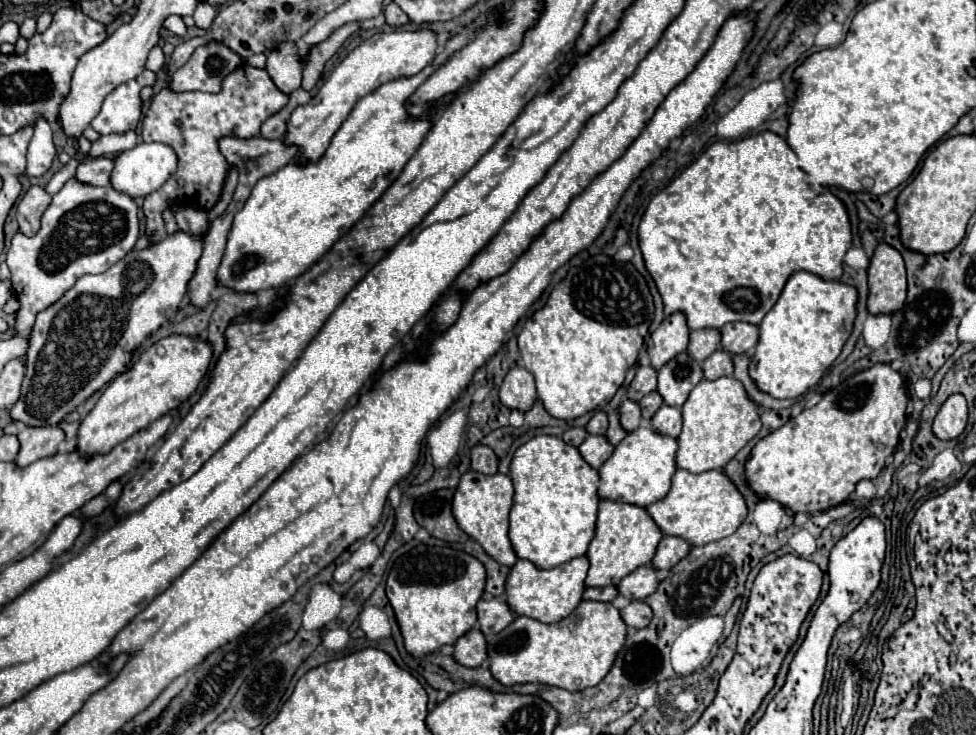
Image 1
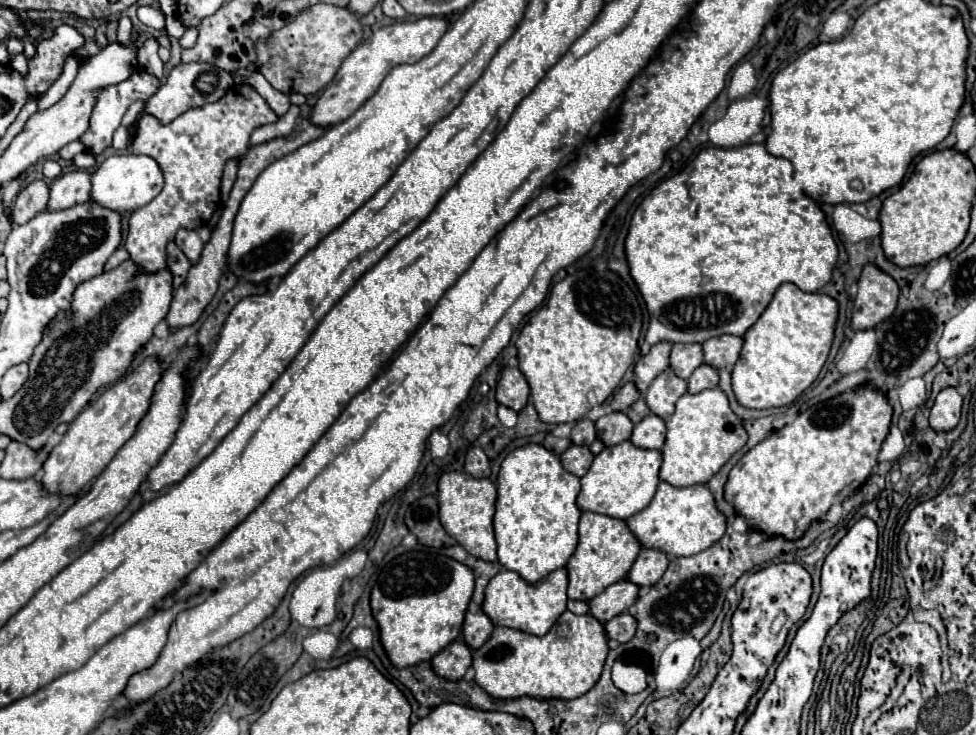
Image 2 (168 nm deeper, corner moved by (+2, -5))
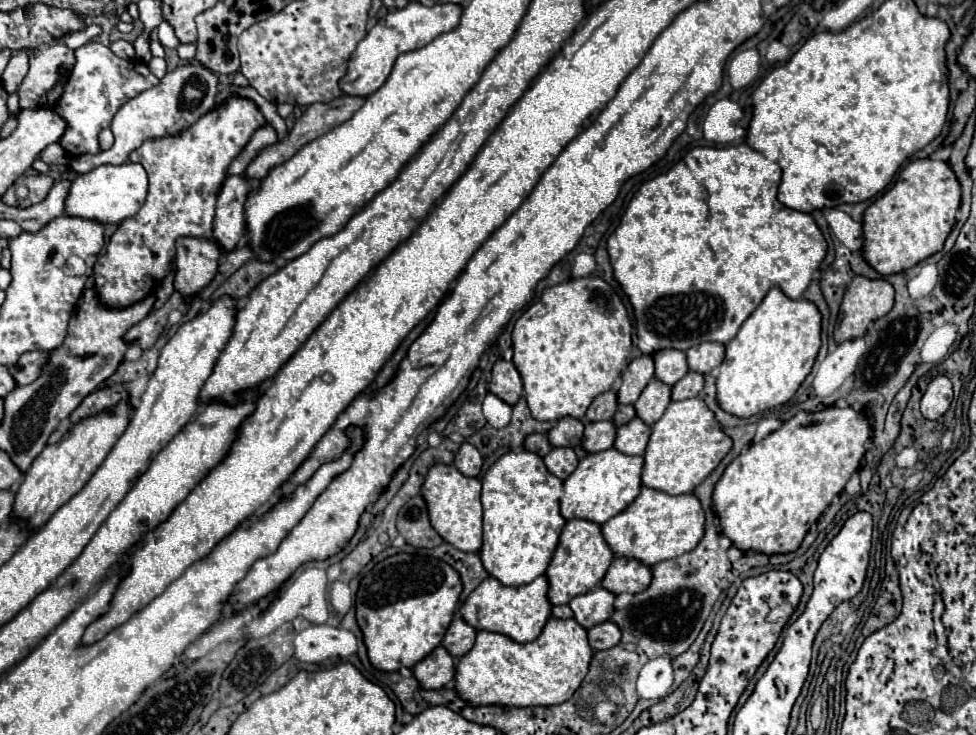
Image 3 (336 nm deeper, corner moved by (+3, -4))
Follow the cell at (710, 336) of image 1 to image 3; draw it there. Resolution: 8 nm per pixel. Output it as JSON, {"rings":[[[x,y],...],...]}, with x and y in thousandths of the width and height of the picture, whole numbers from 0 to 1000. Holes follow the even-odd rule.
{"rings":[[[690,473],[675,476],[669,482],[669,490],[671,490],[671,514],[685,525],[694,522],[706,506],[704,484],[698,476]]]}

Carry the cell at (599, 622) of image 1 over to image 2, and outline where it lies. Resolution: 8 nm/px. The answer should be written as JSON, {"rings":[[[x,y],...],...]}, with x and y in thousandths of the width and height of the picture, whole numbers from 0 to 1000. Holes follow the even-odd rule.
{"rings":[[[578,831],[557,867],[508,853],[502,869],[484,888],[484,910],[488,913],[486,927],[508,951],[590,951],[611,932],[621,891],[623,869],[619,850],[607,837]]]}

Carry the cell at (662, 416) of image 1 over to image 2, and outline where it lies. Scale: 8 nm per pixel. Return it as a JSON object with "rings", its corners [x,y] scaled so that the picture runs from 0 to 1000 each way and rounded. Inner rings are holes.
{"rings":[[[672,565],[660,567],[656,576],[650,578],[645,603],[656,611],[676,611],[680,605],[680,573]]]}

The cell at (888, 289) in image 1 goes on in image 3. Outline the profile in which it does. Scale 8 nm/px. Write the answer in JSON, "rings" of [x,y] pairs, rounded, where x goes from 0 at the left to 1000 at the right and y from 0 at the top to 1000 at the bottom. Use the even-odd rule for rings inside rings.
{"rings":[[[876,376],[862,411],[862,433],[856,444],[856,463],[862,468],[866,463],[882,460],[892,438],[913,424],[915,411],[917,395],[909,381]]]}

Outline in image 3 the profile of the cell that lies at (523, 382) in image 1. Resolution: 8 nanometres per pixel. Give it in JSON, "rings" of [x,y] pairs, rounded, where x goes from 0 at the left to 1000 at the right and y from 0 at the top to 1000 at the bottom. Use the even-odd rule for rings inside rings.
{"rings":[[[509,490],[509,495],[505,498],[505,517],[501,522],[501,533],[505,533],[509,541],[524,552],[534,541],[536,520],[526,493]]]}

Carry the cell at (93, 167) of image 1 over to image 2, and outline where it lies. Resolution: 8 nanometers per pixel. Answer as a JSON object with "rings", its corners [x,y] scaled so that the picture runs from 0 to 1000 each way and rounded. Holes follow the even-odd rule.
{"rings":[[[72,233],[68,238],[57,241],[55,249],[51,252],[49,287],[64,287],[88,276],[90,257],[92,257],[92,235],[88,233]]]}

